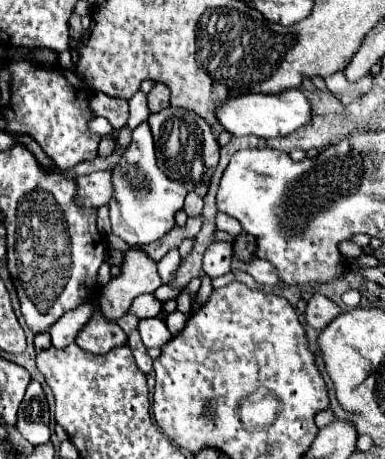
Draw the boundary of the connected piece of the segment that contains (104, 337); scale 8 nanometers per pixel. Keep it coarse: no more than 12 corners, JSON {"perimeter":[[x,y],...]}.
{"perimeter":[[95,308],[75,342],[105,354],[127,342],[115,320]]}

